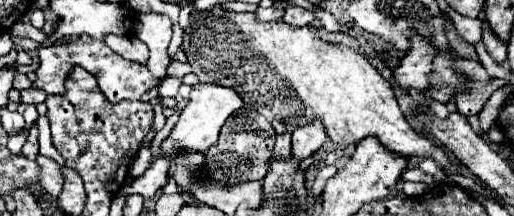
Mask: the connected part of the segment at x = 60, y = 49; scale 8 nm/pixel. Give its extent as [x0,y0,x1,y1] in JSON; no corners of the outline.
[32,34,160,104]

